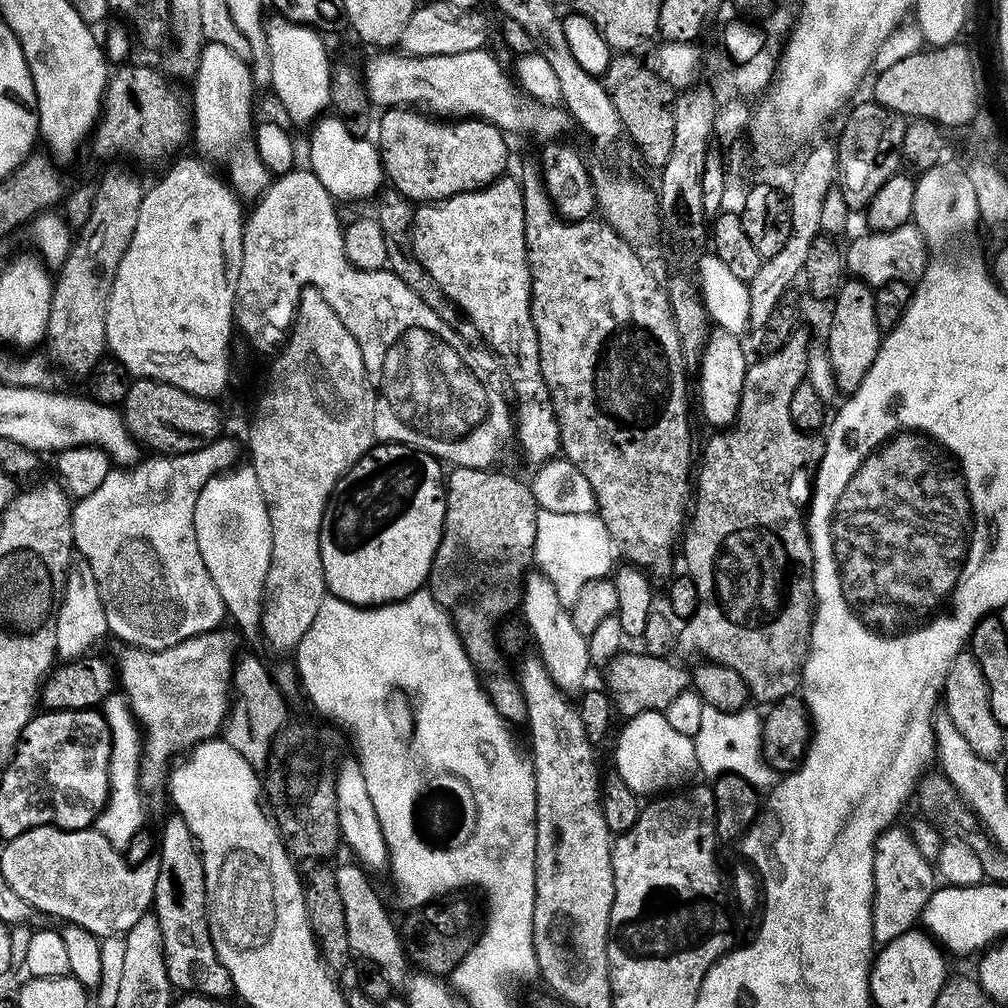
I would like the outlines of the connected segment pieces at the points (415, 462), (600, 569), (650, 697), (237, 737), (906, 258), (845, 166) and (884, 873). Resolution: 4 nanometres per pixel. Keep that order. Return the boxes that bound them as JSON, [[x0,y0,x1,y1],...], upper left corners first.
[[320,443,446,606],[534,513,614,598],[602,650,690,718],[222,656,289,770],[843,222,930,288],[834,102,909,210],[872,827,934,946]]

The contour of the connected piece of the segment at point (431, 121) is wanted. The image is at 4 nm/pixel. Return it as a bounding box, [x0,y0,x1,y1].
[380,107,508,202]

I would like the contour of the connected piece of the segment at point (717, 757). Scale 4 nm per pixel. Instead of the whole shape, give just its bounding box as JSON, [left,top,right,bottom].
[696,706,774,790]

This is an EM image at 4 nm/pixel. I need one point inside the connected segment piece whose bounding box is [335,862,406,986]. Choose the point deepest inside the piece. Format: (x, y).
(372, 936)

